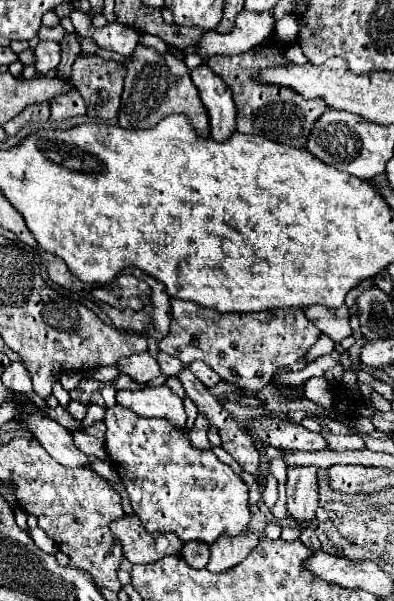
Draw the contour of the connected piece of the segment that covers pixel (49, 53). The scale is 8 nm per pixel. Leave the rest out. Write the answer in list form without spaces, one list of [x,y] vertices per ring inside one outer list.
[[[41,40],[41,42],[37,44],[37,48],[33,50],[37,72],[47,74],[49,70],[57,68],[57,64],[59,64],[59,52],[61,52],[61,48],[59,48],[57,42],[53,42],[53,40],[45,40],[45,42],[43,42],[43,40]]]

